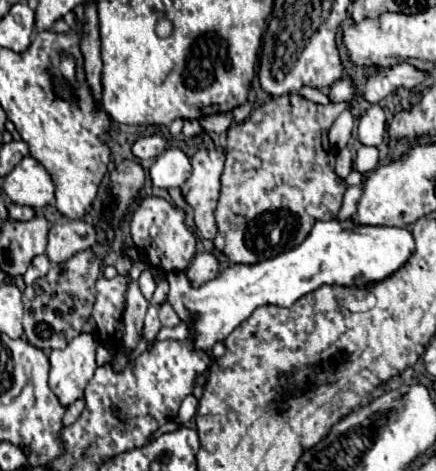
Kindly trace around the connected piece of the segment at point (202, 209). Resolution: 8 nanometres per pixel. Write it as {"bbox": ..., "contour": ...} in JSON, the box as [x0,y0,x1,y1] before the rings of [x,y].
{"bbox":[182,149,224,239],"contour":[[[198,149],[192,157],[192,175],[182,185],[186,201],[194,209],[194,221],[204,239],[216,237],[214,209],[220,193],[220,175],[224,167],[224,153]]]}

